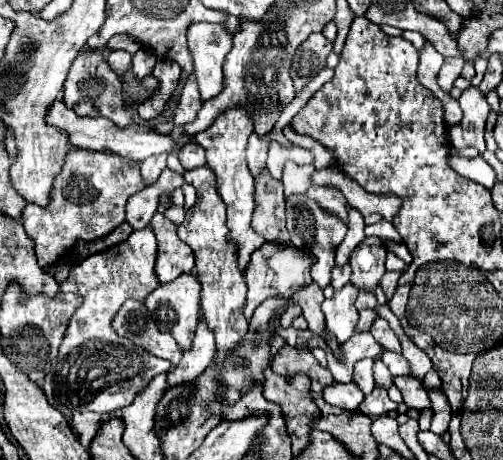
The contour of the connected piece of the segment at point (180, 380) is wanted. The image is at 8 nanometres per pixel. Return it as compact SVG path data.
M200 320L196 336L194 336L194 346L192 350L182 354L182 360L174 372L168 374L168 386L194 386L194 380L204 374L204 370L210 366L212 356L216 352L214 346L214 334L206 328L206 322Z

